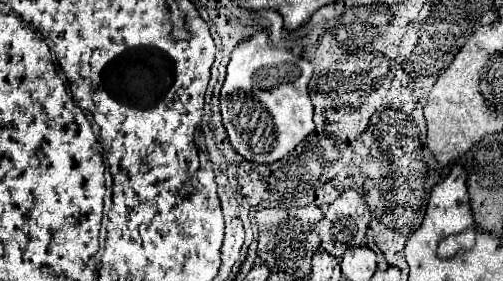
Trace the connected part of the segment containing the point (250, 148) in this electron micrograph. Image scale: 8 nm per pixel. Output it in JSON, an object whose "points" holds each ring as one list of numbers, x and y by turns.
{"points":[[257,32,249,40,235,46,231,54,231,62,227,66,227,78,221,88,221,122,229,136,233,150,253,164,273,164,285,158,289,152,297,148,301,140,305,140,315,124,313,124,313,104,309,100,307,84,313,76,313,64,293,56,289,50,277,50,267,44,267,32]]}

